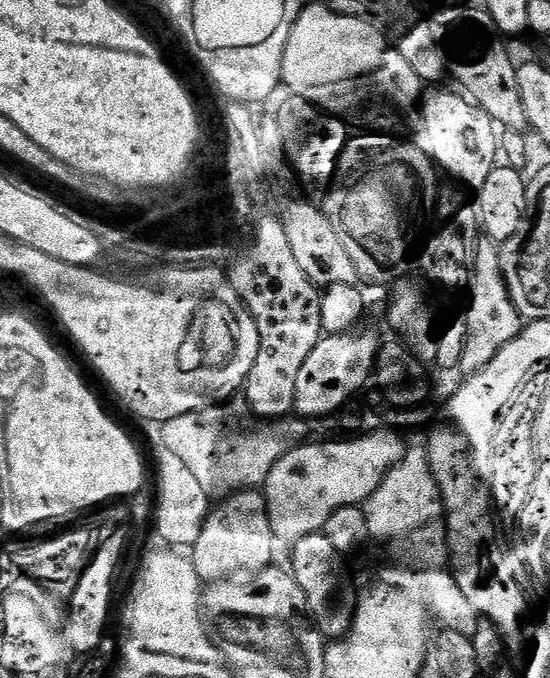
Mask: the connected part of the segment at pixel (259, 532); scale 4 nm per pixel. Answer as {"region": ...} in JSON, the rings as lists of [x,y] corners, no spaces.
{"region":[[[256,490],[235,492],[221,499],[208,513],[202,534],[190,548],[190,559],[198,578],[205,585],[231,581],[239,572],[255,574],[273,563],[278,541],[272,532],[266,502]]]}

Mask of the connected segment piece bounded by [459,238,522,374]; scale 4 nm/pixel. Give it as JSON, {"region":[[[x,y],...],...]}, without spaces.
{"region":[[[481,239],[480,250],[476,255],[476,274],[470,289],[472,313],[466,316],[468,341],[459,367],[459,371],[464,374],[475,374],[490,366],[497,354],[507,344],[514,342],[514,338],[518,338],[522,330],[522,317],[508,293],[508,282],[504,279],[504,264],[496,248],[499,247],[493,241]]]}

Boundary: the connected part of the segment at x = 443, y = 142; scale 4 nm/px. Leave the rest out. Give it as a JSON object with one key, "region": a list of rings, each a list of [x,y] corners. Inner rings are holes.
{"region":[[[432,86],[423,93],[422,112],[424,108],[424,132],[428,135],[427,151],[430,153],[435,167],[441,173],[449,172],[460,184],[472,190],[486,186],[490,174],[498,166],[496,159],[502,156],[502,140],[496,131],[496,121],[486,114],[463,91],[452,88]]]}

